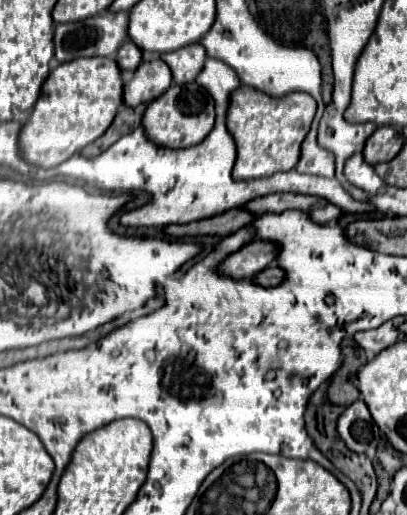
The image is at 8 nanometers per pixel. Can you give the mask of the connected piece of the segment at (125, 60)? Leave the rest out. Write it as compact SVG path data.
M125 40L117 52L117 64L125 74L131 74L137 70L137 66L141 64L141 50L137 50L137 46L133 46L133 42Z

